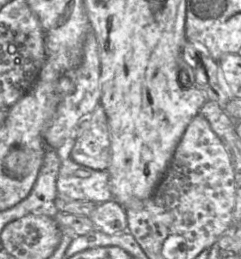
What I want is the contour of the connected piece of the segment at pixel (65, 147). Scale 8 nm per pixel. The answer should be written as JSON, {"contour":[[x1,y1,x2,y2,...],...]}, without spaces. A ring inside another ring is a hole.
{"contour":[[67,139,55,150,61,162,56,183,58,195,96,204,112,200,108,171,93,170,73,161,71,151,74,144,75,139]]}

